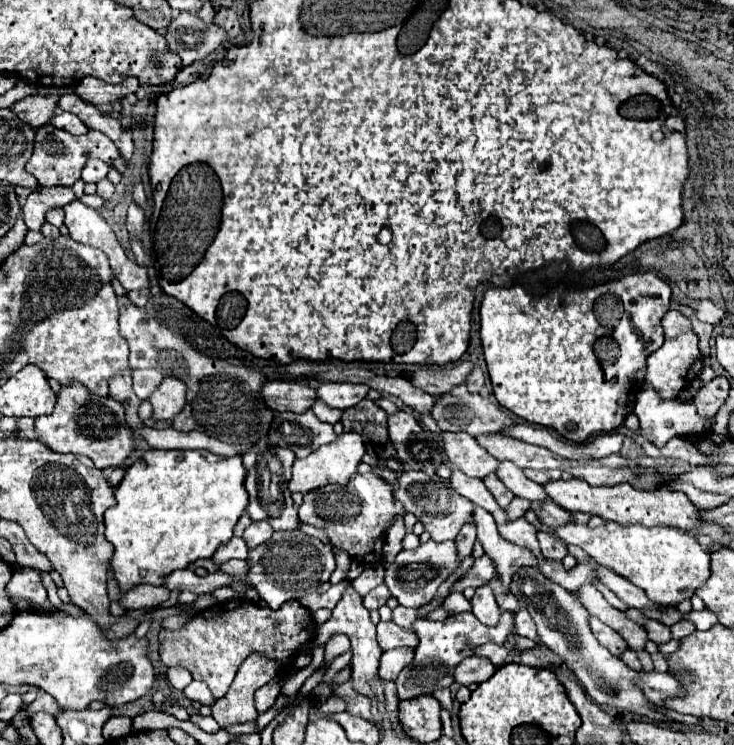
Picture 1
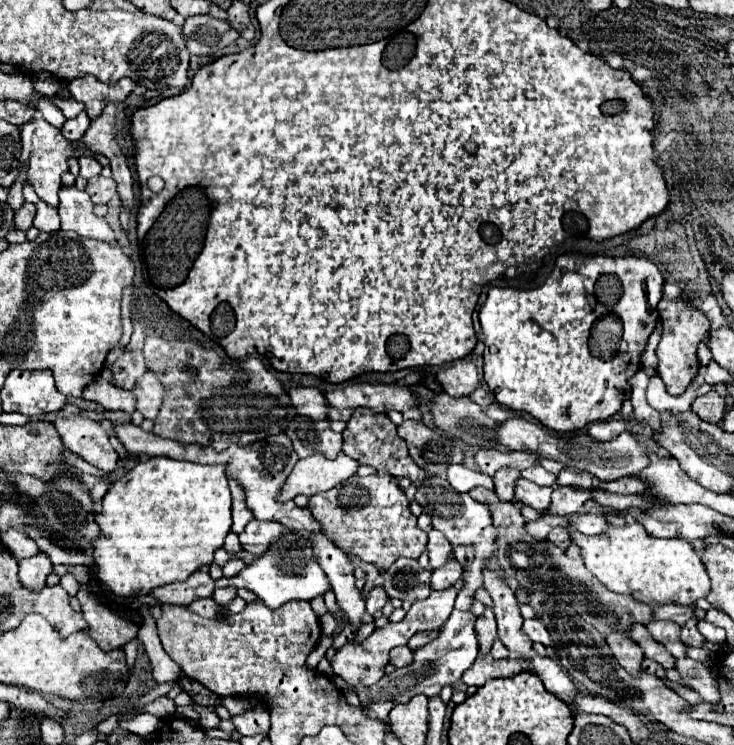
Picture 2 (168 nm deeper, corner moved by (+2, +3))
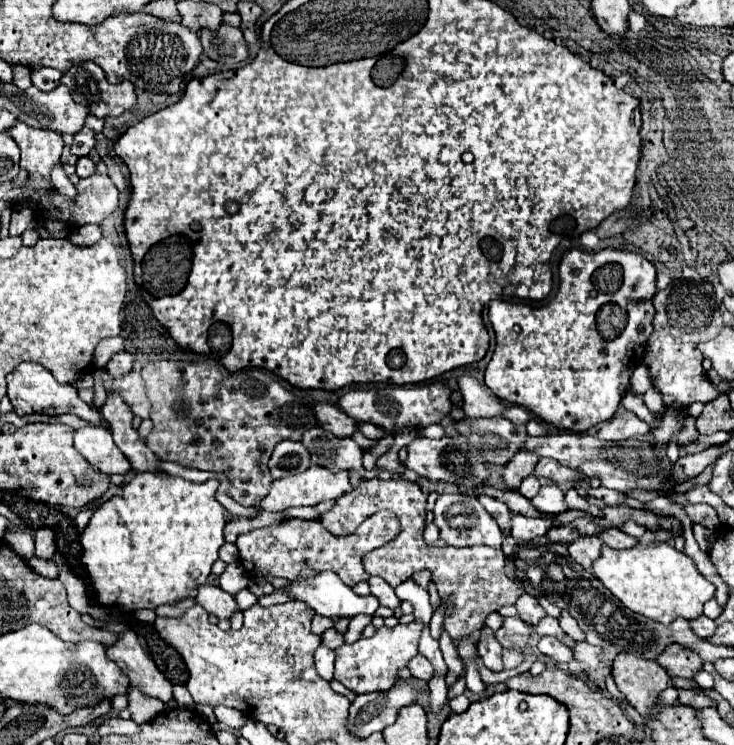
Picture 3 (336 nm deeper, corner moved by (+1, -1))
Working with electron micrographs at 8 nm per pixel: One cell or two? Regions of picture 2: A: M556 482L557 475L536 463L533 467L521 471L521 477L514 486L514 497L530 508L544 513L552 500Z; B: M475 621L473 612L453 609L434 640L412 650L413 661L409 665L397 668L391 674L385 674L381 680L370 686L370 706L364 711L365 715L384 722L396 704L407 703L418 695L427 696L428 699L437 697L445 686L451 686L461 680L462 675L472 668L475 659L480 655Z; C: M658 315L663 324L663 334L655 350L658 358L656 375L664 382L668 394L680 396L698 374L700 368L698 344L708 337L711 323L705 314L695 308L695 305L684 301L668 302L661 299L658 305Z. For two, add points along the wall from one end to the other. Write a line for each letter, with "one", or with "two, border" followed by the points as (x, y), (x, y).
A: two, border (521, 477), (525, 477), (540, 485), (552, 487)
B: one
C: one

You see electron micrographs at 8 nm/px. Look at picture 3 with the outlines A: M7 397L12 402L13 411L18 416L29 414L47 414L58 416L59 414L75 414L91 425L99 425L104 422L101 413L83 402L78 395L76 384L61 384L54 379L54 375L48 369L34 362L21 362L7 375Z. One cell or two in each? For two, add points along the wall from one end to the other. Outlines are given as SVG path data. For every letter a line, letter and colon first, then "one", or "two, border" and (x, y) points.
A: one

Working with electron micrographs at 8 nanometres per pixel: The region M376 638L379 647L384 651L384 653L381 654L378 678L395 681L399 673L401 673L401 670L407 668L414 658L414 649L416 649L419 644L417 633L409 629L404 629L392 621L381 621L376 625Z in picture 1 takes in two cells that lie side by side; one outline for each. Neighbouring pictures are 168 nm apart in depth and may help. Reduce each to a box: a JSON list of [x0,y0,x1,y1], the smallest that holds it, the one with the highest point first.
[[376,621,419,652],[378,647,414,681]]

